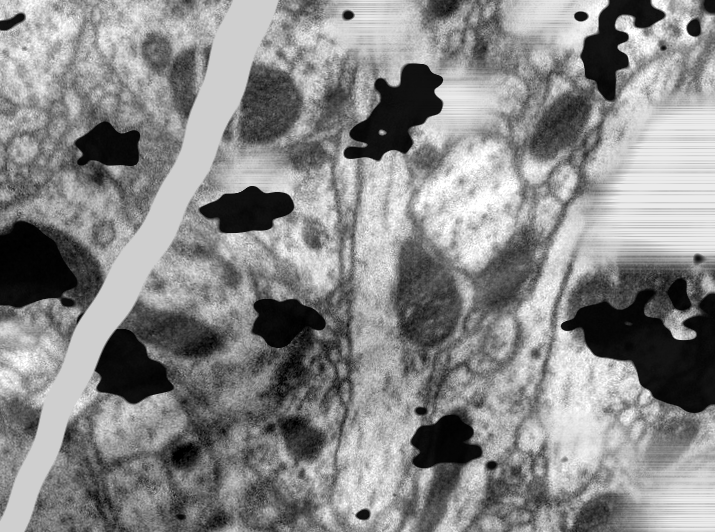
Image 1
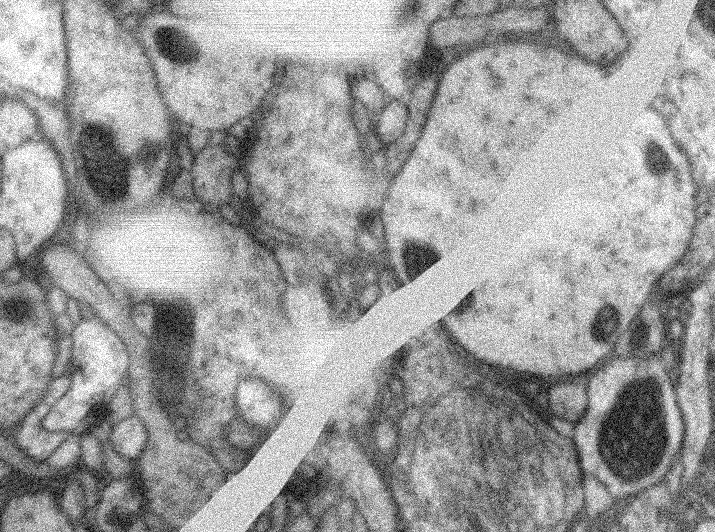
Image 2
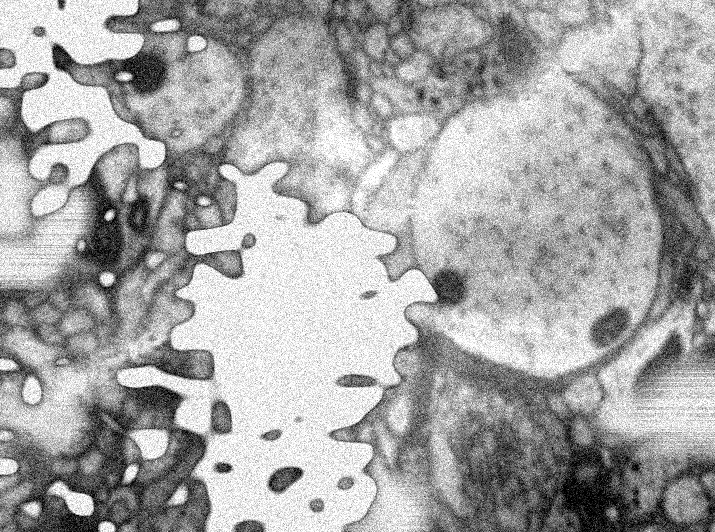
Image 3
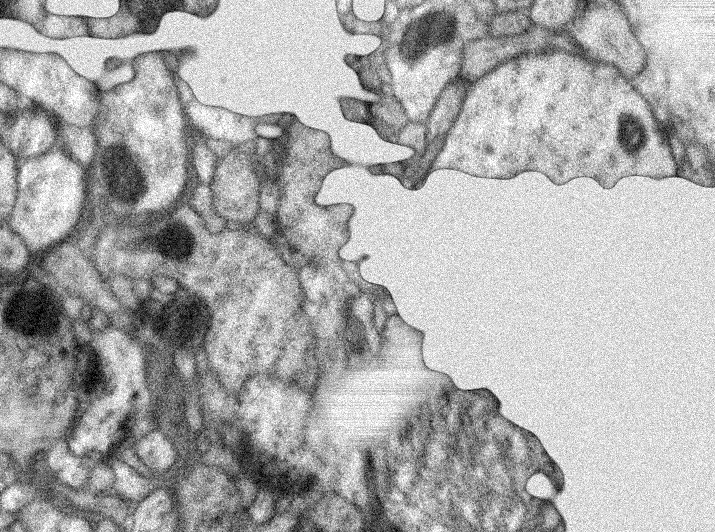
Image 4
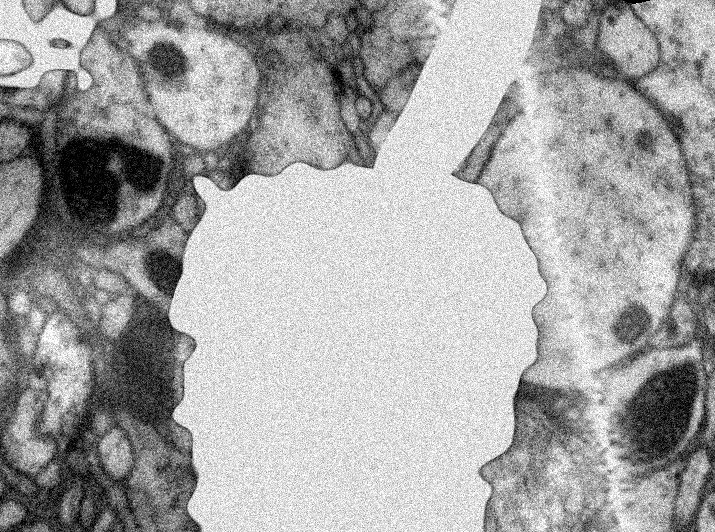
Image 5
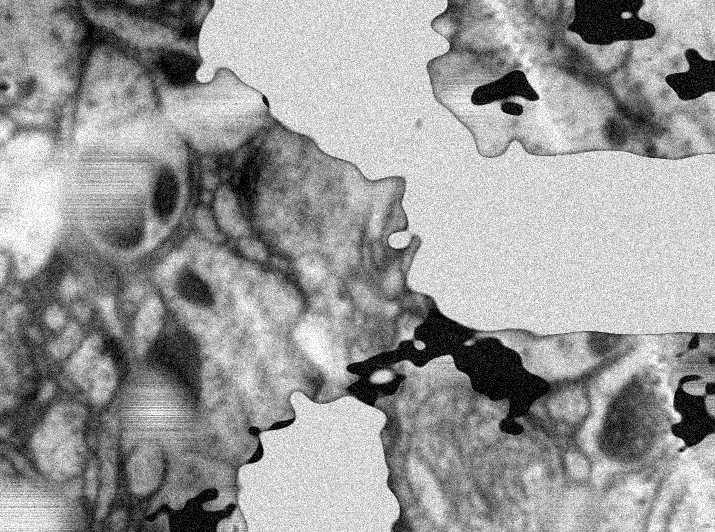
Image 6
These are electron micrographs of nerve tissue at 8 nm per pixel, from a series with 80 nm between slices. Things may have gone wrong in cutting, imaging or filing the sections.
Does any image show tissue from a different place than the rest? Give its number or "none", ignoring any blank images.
1

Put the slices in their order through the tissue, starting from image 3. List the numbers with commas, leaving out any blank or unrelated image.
3, 6, 5, 2, 4

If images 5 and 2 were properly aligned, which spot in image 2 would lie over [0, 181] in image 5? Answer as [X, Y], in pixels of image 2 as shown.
[12, 170]

